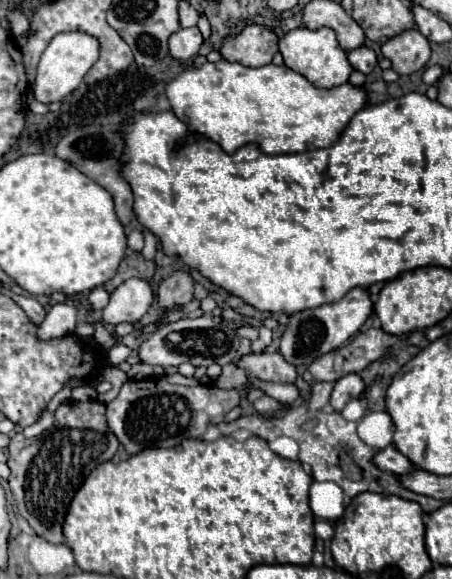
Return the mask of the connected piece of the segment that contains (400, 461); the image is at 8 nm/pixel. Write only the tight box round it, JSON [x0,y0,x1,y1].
[374,447,416,475]

